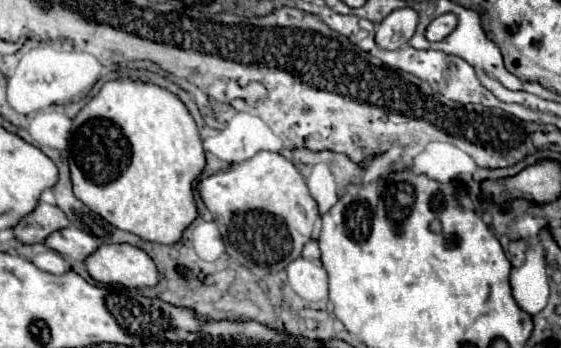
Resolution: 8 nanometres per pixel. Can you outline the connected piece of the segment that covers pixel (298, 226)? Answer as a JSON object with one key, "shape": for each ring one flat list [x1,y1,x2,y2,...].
{"shape":[[258,152,254,158,230,166,226,172,218,172,210,178,202,178,198,184,198,192,206,204,206,208,212,212,216,226,220,228,220,234,226,244,228,256,232,256,236,262,240,262,246,268,268,268,270,272,286,270,286,264,290,260,300,258,304,244,312,238,314,222,318,220,318,204,314,204,314,198,310,196,310,190,306,188,304,178,296,170,292,162,288,162,282,154,276,152]]}

